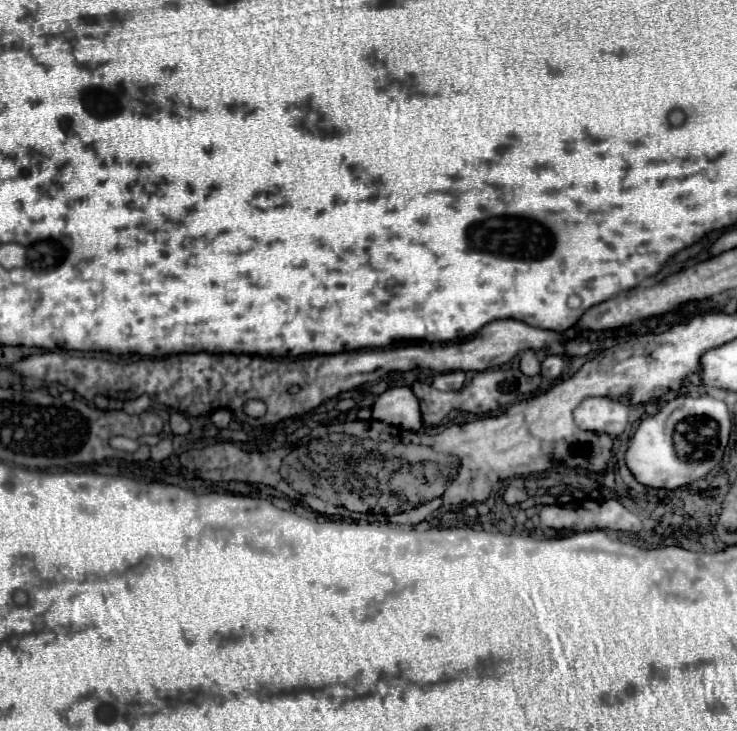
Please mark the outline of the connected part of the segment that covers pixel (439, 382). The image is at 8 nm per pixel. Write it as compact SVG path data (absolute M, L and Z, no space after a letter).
M449 371L449 373L439 373L433 379L433 387L441 391L459 391L465 385L465 373L463 371Z

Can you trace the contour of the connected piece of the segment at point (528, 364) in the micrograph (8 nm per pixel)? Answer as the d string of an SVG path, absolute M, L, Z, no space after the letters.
M525 349L521 353L521 371L525 371L525 375L537 375L539 373L539 359L537 359L535 351Z

